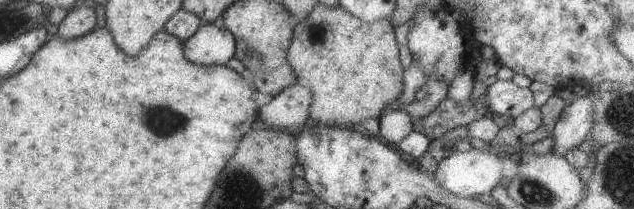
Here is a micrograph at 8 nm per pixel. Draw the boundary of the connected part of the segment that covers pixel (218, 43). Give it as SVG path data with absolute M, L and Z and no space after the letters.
M201 23L183 42L184 57L199 66L224 65L235 52L235 39L225 28Z

